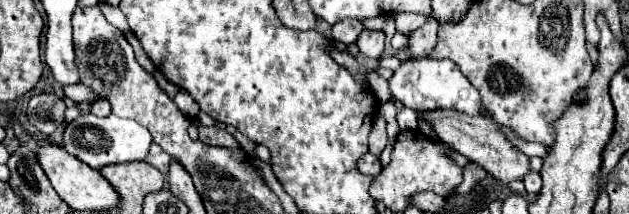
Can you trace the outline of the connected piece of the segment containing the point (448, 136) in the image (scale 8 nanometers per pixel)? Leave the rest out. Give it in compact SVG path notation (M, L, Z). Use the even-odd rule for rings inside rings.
M434 110L434 112L418 112L418 118L432 126L432 130L436 132L436 138L442 144L460 152L470 162L482 166L490 176L494 176L502 184L508 184L512 180L524 180L524 176L530 172L528 156L522 154L506 138L506 134L484 116L466 116L466 114L454 112L454 110Z

